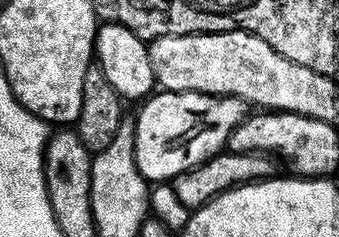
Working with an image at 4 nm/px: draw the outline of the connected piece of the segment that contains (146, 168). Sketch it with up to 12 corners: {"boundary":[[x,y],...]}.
{"boundary":[[160,90],[134,116],[149,182],[225,151],[243,100]]}

